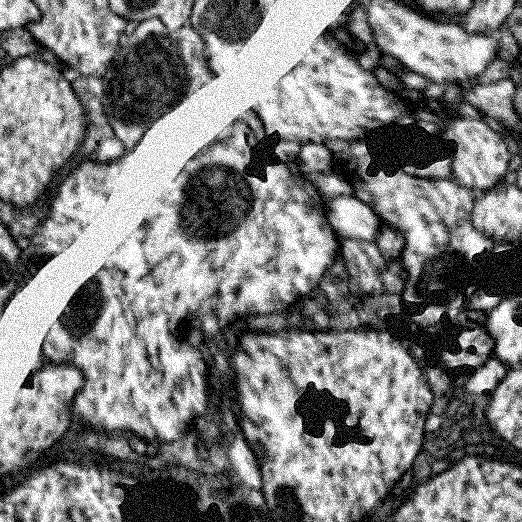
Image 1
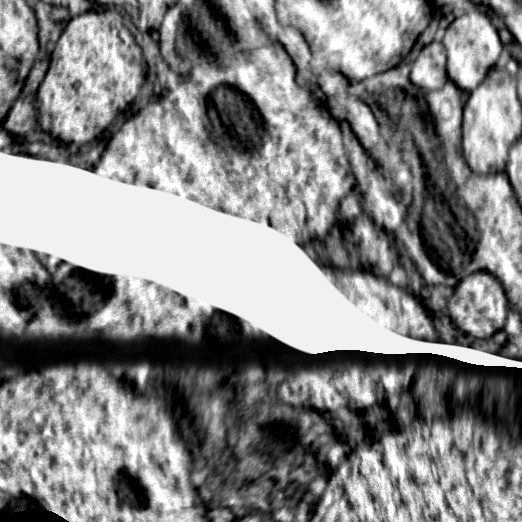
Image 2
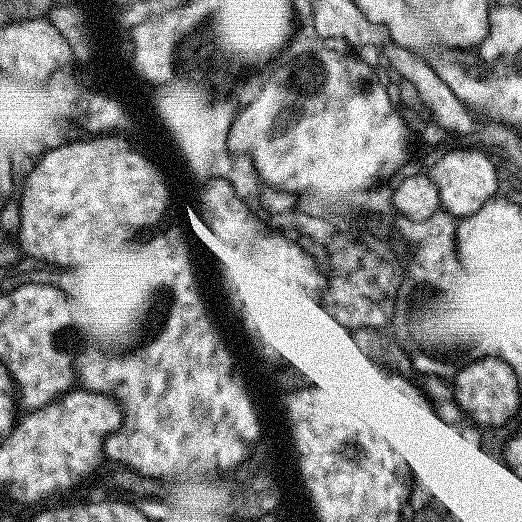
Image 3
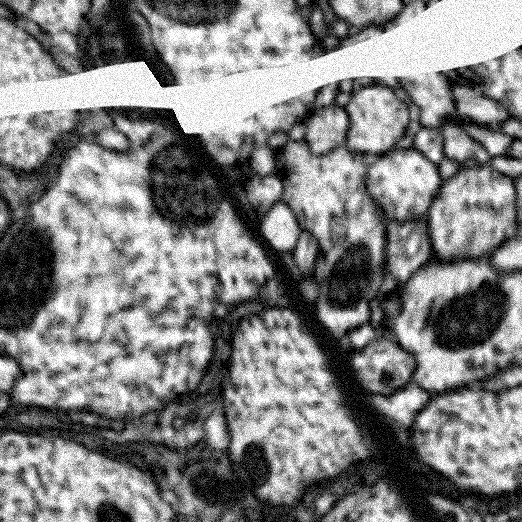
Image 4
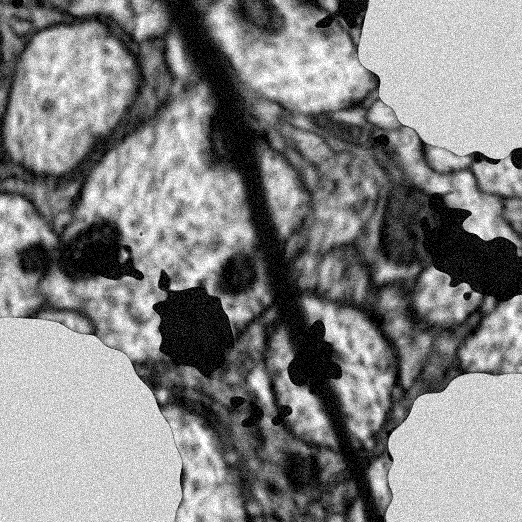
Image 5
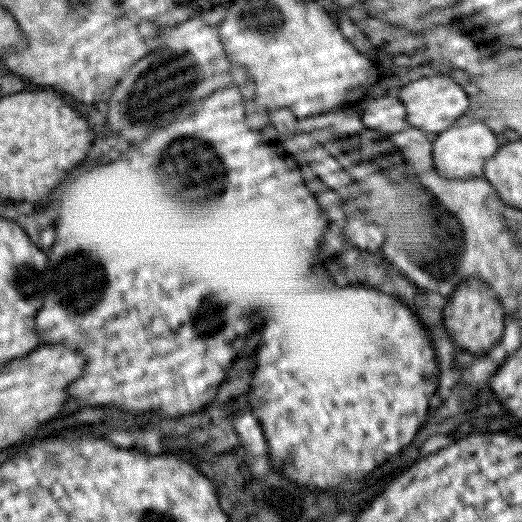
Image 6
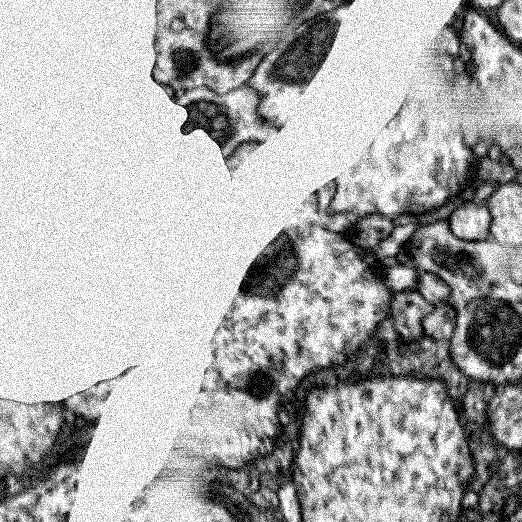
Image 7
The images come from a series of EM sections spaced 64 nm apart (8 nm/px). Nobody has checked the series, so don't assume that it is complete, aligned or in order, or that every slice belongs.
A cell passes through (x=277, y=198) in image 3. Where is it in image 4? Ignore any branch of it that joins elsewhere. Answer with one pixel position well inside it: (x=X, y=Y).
(x=262, y=160)

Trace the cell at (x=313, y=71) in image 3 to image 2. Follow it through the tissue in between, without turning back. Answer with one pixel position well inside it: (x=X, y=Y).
(x=356, y=10)

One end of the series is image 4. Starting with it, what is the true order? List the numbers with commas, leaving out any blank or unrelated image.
4, 1, 7, 6, 2, 5, 3

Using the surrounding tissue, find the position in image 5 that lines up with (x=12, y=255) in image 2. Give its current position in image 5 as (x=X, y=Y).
(x=17, y=220)

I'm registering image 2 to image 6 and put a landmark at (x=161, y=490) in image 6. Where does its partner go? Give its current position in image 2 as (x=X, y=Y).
(x=134, y=452)

